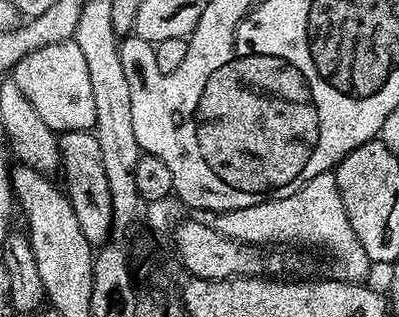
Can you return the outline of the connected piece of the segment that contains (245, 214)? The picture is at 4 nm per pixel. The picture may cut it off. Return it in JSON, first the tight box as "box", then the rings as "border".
{"box":[211,171,371,284],"border":[[[336,171],[324,172],[306,182],[295,194],[287,198],[259,202],[255,206],[243,206],[239,210],[216,213],[211,223],[218,232],[227,238],[244,244],[258,246],[301,246],[314,244],[327,255],[333,256],[332,275],[338,280],[352,284],[368,281],[371,262],[367,250],[359,246],[351,222],[347,222],[347,210],[343,210],[343,198],[339,194]]]}

